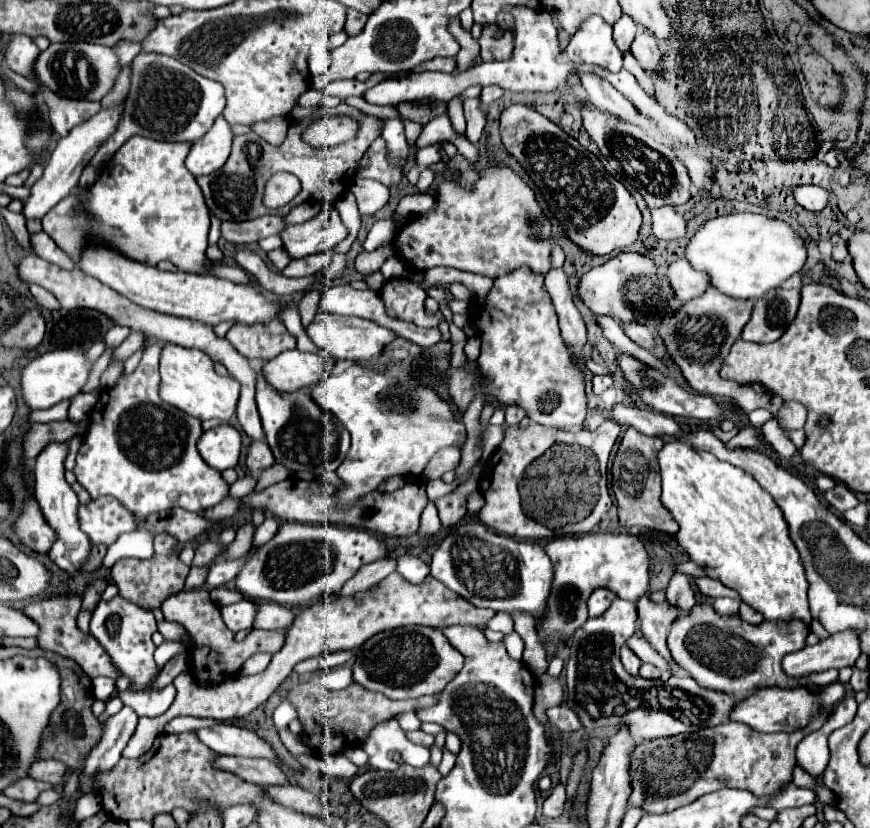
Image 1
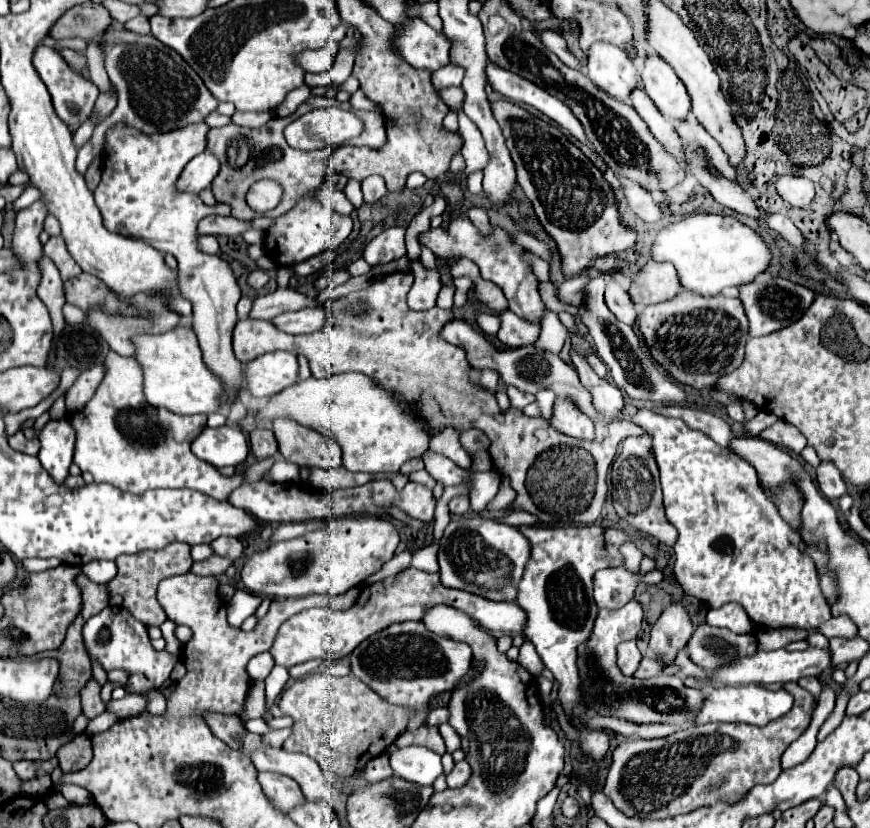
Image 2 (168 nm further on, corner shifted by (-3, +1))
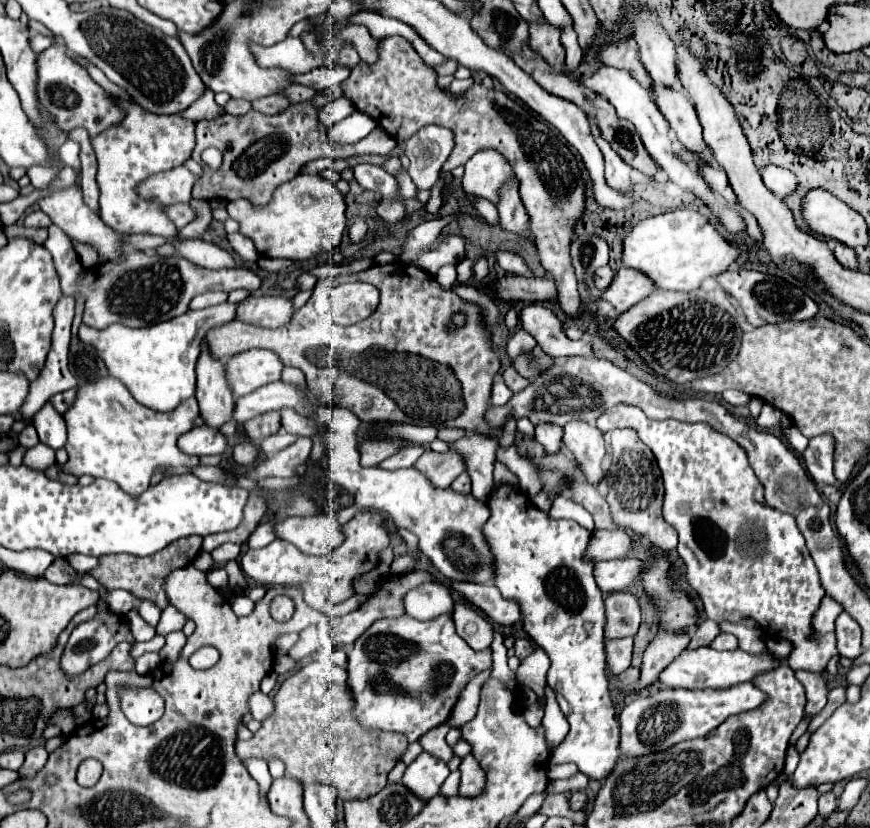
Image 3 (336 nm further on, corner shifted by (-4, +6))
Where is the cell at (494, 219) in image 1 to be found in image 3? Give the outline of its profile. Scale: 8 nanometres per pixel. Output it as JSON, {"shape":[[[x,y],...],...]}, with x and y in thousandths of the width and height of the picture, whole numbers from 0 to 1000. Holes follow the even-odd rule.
{"shape":[[[608,367],[599,374],[599,394],[608,401],[629,430],[682,430],[682,420],[672,411],[654,411],[643,384],[622,367]]]}

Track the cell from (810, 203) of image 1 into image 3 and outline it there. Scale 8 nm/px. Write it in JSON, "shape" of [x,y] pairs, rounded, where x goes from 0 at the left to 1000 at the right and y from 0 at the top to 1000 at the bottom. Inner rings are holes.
{"shape":[[[889,198],[872,203],[872,210],[877,215],[877,222],[893,237],[905,237],[916,225],[916,217],[909,205],[902,205],[902,203],[895,203]]]}

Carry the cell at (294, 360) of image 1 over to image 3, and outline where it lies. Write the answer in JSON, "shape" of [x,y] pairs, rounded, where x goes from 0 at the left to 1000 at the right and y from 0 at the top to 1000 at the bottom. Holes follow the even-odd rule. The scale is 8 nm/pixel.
{"shape":[[[282,423],[259,435],[259,457],[268,478],[282,478],[323,457],[323,435],[307,423]]]}

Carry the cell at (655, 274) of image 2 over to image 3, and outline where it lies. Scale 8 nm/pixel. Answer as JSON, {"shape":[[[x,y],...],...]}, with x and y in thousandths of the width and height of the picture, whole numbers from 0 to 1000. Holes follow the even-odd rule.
{"shape":[[[714,324],[698,350],[691,355],[691,360],[714,379],[739,362],[739,357],[746,357],[751,350],[753,345],[748,343],[748,338],[744,338],[744,333],[730,329],[728,324]]]}

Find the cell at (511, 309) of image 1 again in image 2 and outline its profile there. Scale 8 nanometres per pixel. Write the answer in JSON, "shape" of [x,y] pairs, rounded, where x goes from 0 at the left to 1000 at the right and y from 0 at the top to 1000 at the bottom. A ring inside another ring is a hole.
{"shape":[[[641,479],[634,494],[634,516],[662,530],[683,530],[683,511],[655,479]]]}

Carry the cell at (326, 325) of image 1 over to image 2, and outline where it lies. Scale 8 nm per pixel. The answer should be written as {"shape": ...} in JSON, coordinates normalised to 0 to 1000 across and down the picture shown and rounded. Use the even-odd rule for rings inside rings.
{"shape":[[[372,371],[366,373],[347,373],[347,376],[331,376],[315,383],[315,393],[320,397],[343,405],[343,402],[363,402],[377,393],[377,378]]]}

